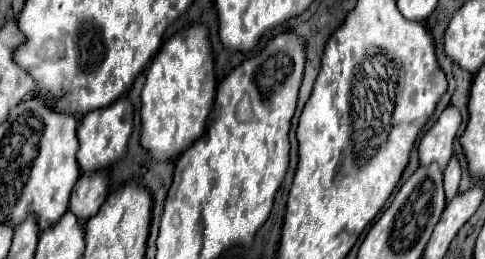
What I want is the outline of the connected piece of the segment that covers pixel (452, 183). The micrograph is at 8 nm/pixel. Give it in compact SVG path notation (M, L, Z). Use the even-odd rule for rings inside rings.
M453 156L449 160L447 168L445 168L445 194L447 194L447 200L451 200L457 194L459 180L461 180L461 166L459 166L459 160Z

